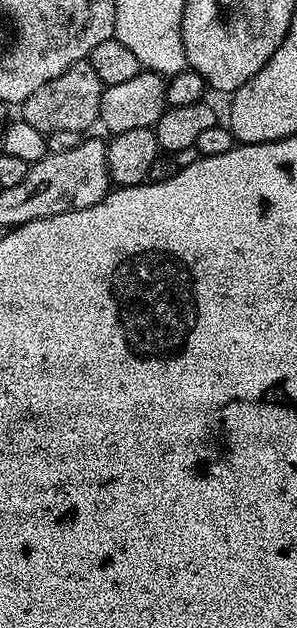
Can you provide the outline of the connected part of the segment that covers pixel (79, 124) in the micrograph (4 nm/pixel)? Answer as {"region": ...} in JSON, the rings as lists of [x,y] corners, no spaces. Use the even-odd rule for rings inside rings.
{"region":[[[91,61],[75,62],[62,76],[42,84],[34,96],[19,103],[19,117],[26,124],[38,128],[45,136],[54,132],[78,132],[83,135],[97,125],[100,117],[100,100],[104,91],[103,84],[98,80],[98,72],[94,72]]]}

